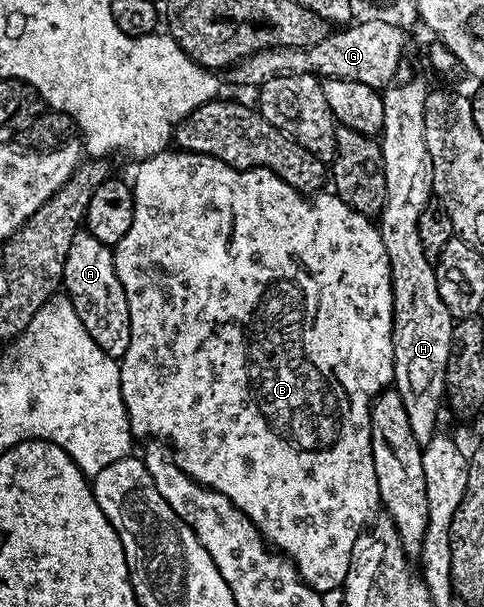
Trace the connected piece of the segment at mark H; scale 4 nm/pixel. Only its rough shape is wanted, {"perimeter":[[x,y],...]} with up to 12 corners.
{"perimeter":[[419,83],[382,92],[393,388],[437,431],[455,318],[425,259],[433,197]]}

